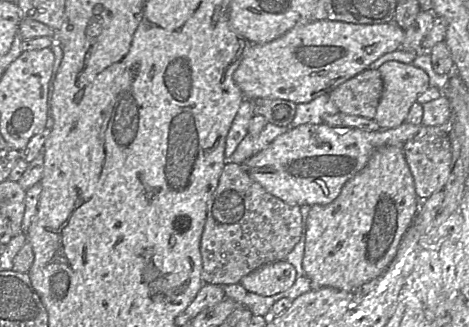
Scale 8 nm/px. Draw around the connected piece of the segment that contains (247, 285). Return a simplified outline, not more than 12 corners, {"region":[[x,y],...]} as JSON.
{"region":[[285,261],[242,280],[249,293],[288,297],[298,279]]}

